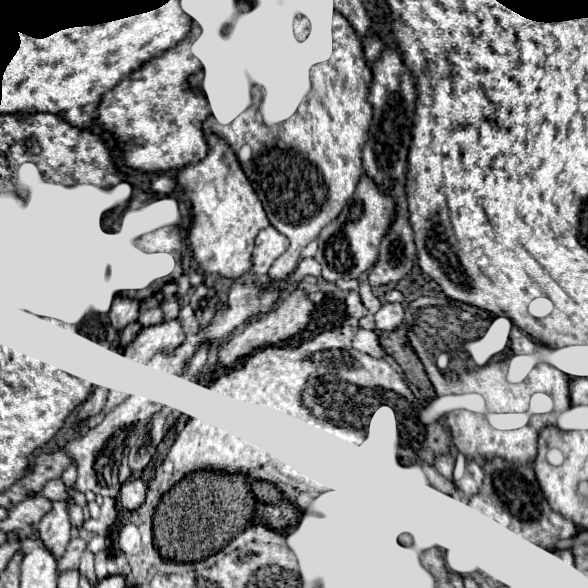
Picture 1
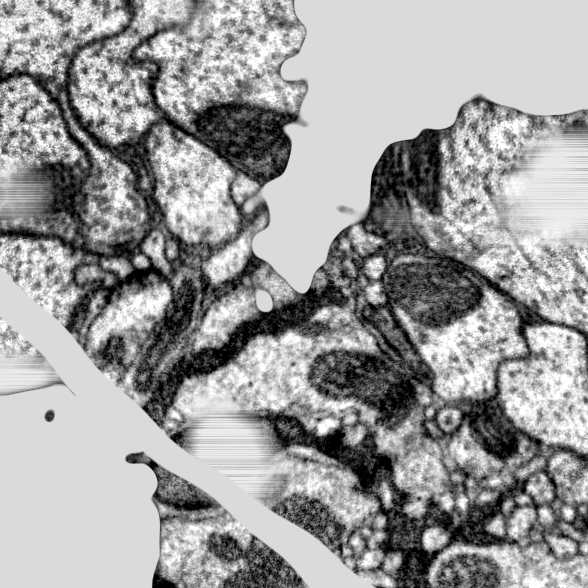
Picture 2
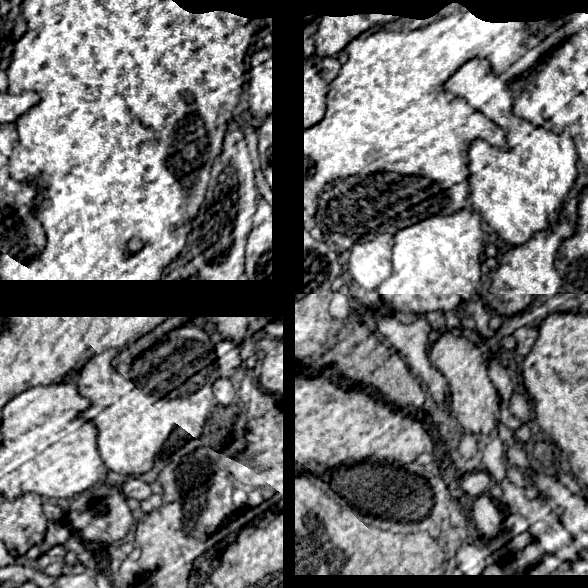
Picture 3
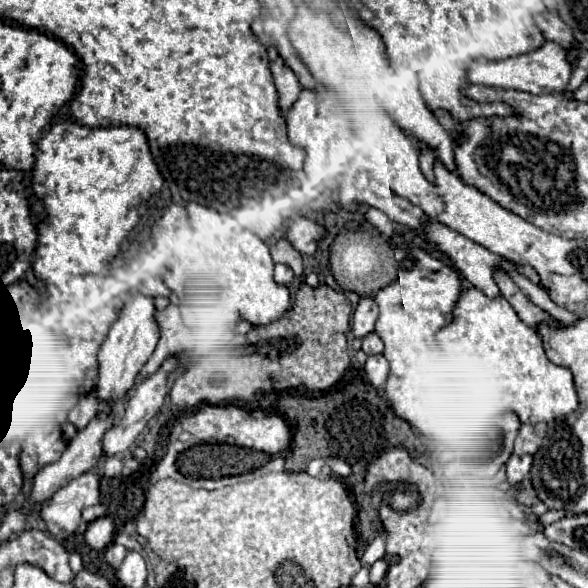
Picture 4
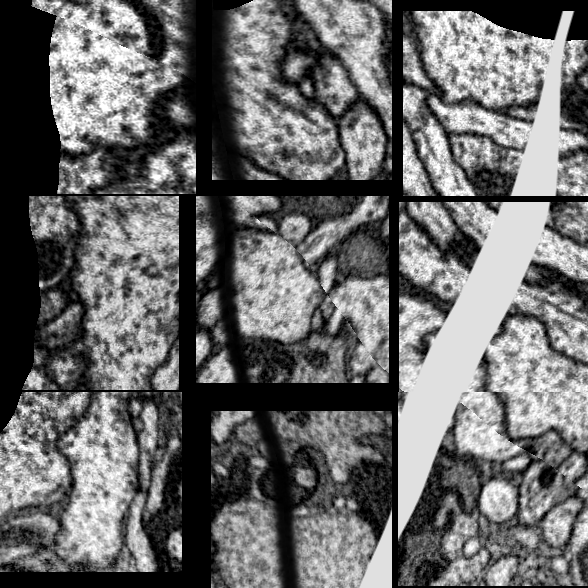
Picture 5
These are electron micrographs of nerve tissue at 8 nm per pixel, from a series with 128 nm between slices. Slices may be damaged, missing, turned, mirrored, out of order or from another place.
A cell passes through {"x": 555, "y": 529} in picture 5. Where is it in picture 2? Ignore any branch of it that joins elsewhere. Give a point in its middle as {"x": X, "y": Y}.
{"x": 541, "y": 487}

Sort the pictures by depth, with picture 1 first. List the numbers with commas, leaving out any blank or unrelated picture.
1, 2, 3, 4, 5

